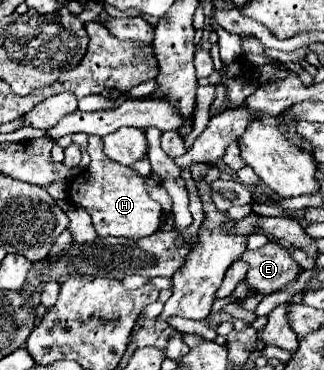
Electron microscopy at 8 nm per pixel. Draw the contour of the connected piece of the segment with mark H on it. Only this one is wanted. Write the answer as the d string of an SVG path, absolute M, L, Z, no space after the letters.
M98 136L88 138L88 152L92 162L88 170L84 170L84 174L70 184L70 200L90 214L92 224L102 238L124 236L140 240L144 236L154 234L156 230L160 230L162 224L162 206L150 198L146 178L140 176L130 166L122 166L120 162L110 160L102 148L104 148L102 138Z

